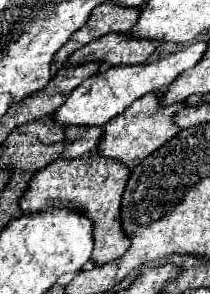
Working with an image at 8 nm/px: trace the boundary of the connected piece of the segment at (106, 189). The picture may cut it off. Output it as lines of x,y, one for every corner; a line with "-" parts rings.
98,150
90,152
90,156
84,158
58,158
34,174
34,180
30,182
30,188
24,194
20,208
22,214
34,214
46,208
48,198
56,198
60,206
86,212
86,216
94,222
92,260
96,264
106,264
110,260
120,258
130,248
130,238
126,236
120,222
120,202
128,178
130,170
126,164
102,156
98,154

